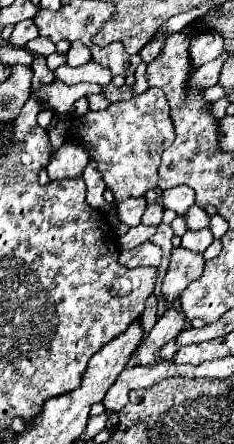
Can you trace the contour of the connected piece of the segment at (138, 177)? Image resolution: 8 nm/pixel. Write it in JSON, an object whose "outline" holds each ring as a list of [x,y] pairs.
{"outline":[[[149,88],[131,100],[111,104],[103,112],[89,112],[83,118],[71,118],[69,138],[81,142],[83,146],[85,142],[95,146],[91,156],[97,160],[97,168],[103,172],[103,180],[113,192],[115,202],[121,202],[129,196],[143,196],[147,190],[157,188],[161,154],[175,140],[165,92],[159,88]]]}

